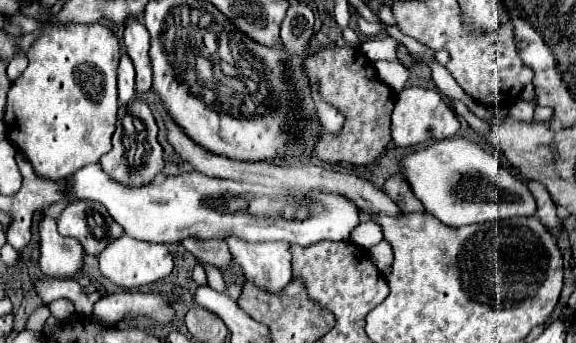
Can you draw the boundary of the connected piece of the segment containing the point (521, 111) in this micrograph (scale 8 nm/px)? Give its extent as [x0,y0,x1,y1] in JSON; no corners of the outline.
[509,99,535,121]

